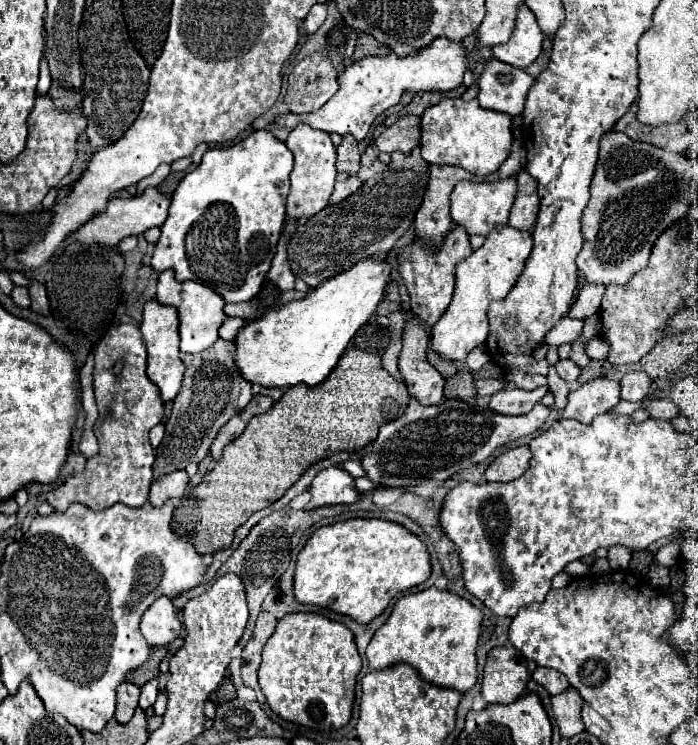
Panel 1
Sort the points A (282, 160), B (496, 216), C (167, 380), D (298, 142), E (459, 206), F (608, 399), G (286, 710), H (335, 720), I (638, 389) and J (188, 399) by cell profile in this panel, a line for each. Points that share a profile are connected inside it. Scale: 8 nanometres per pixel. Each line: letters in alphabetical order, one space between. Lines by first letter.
A
B E
C
D
F
G H
I
J

